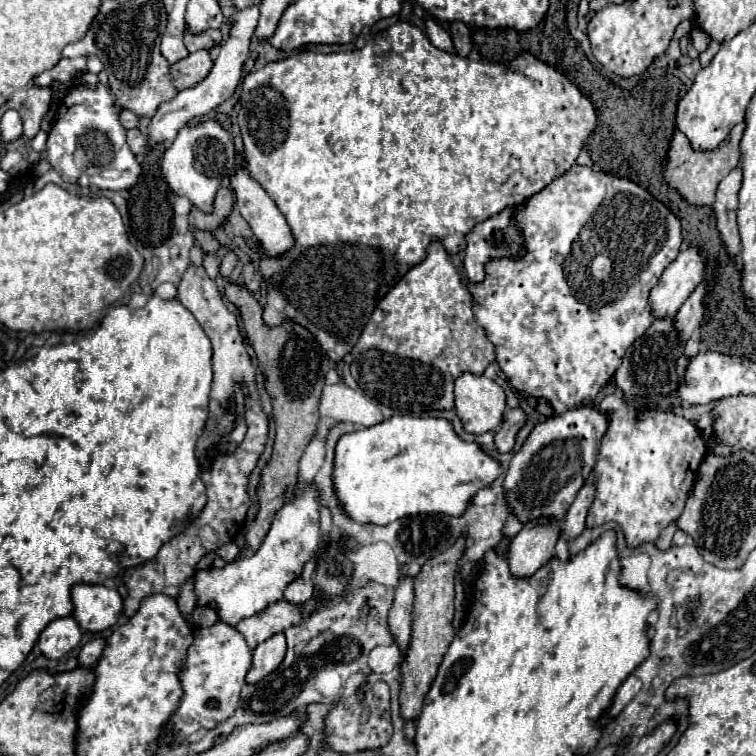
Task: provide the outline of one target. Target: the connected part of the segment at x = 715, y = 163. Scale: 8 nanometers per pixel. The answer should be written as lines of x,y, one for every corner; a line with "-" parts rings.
739,123
733,127
729,137
713,151
691,151
691,145
687,143
687,137
681,131
675,131
671,145
667,149
667,159
663,165
663,177
683,199
687,199
691,205
713,205
715,203
715,191
719,181
739,165
739,141
743,135
745,125

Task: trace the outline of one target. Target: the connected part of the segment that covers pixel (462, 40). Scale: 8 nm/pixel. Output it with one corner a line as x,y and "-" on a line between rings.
455,21
449,25
449,33
451,33
451,39
453,39
453,45
455,45
455,51
463,57
469,55
471,51
471,31
465,23
461,21

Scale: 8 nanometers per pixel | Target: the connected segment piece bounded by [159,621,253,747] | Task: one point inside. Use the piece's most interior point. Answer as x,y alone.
213,672

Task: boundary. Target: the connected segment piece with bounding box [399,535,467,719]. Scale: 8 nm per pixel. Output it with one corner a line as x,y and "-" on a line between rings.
461,535
447,551
435,555
431,561
427,561
419,575
415,577
415,607
413,607
413,635
411,635
411,645
407,651
405,661
401,663
401,673
403,673
403,683
401,683
401,715
403,719
417,719
423,707
423,697
429,691
437,667
443,661
443,655
447,653
447,647
451,645
455,633
451,627
453,621
453,601
455,601
455,575
459,571
459,559
465,555
467,549
467,537

